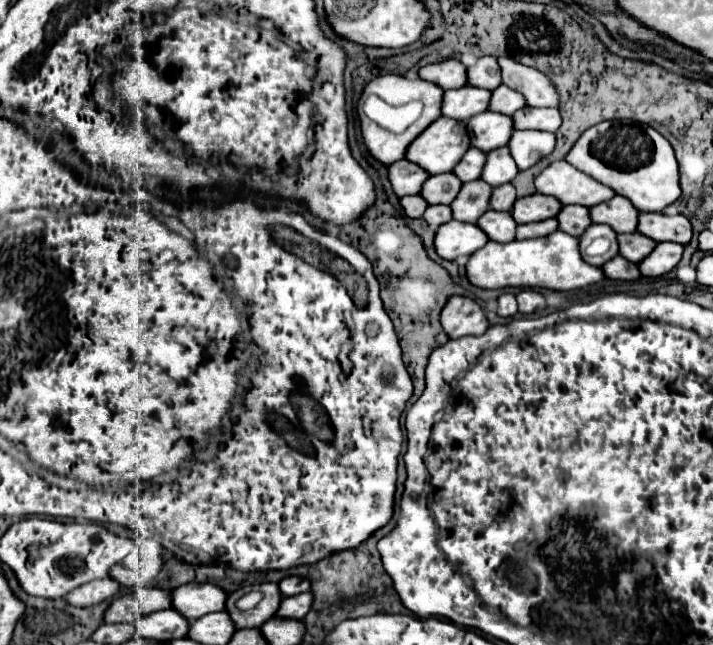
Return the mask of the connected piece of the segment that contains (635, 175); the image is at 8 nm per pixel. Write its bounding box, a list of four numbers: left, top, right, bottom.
[565,120,681,212]

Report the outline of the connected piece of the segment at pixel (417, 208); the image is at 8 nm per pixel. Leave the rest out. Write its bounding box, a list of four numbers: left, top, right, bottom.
[401,194,427,218]

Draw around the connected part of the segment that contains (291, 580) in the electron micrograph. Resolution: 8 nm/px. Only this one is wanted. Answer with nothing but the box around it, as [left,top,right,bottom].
[279,576,309,598]

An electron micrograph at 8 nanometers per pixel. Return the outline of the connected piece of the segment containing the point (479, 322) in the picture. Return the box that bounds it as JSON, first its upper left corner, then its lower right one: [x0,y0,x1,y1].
[441,296,489,340]

